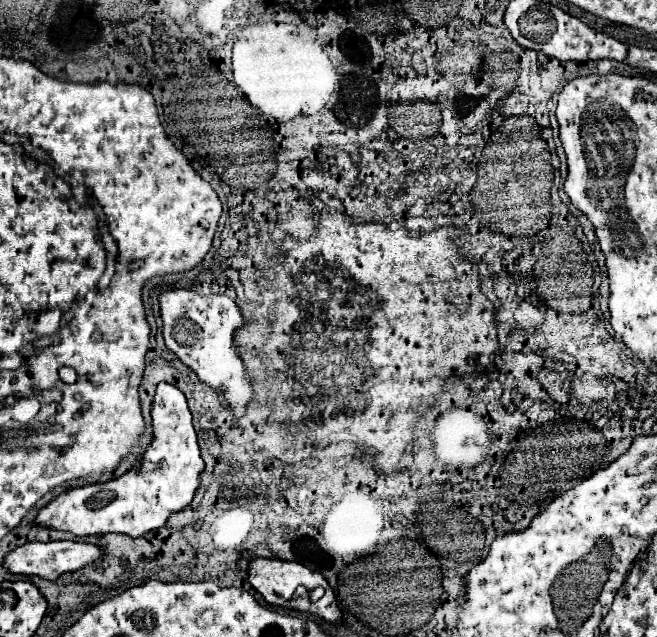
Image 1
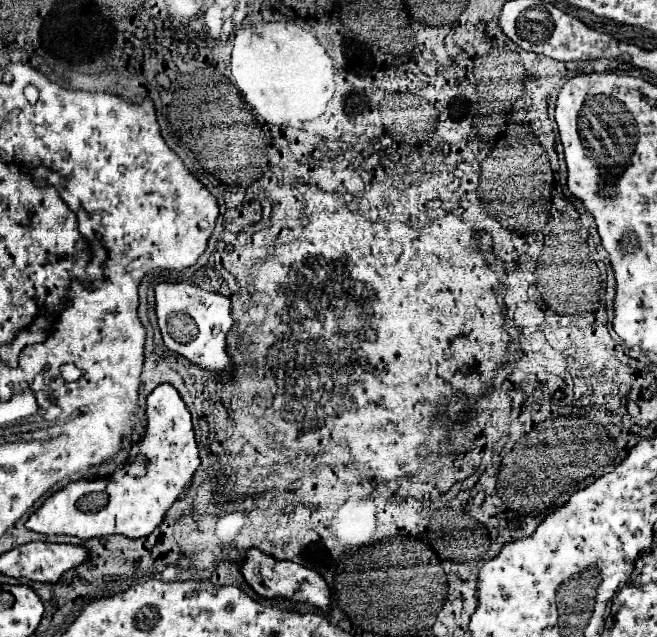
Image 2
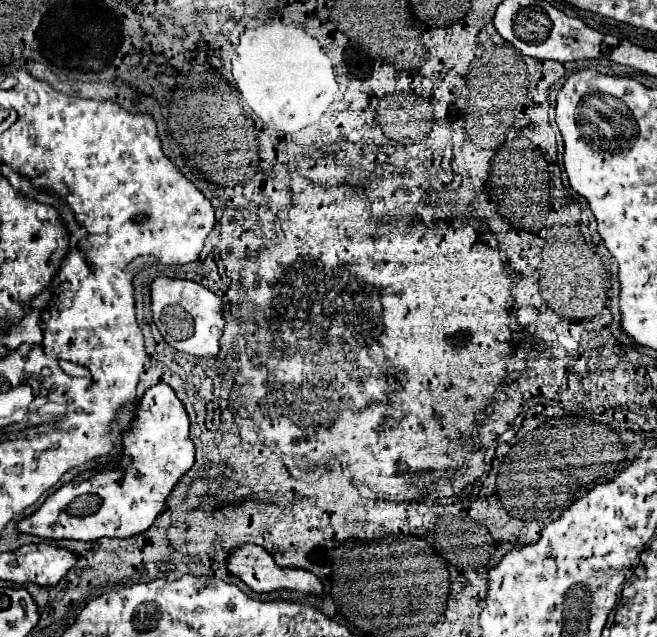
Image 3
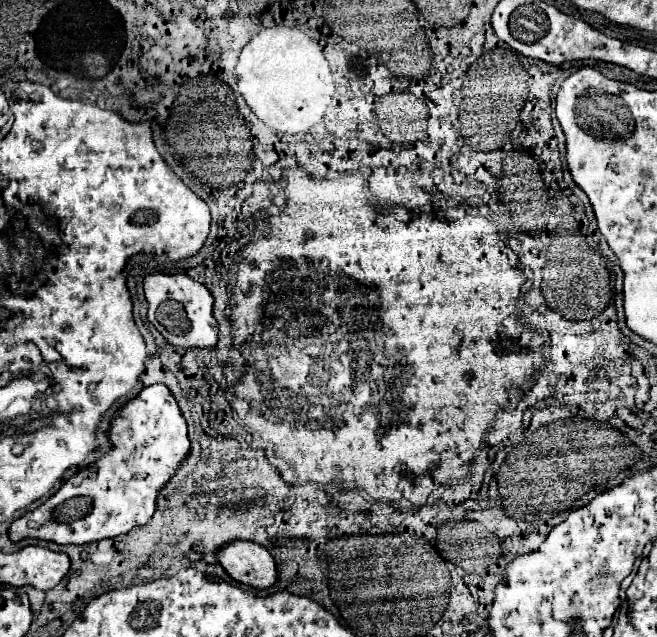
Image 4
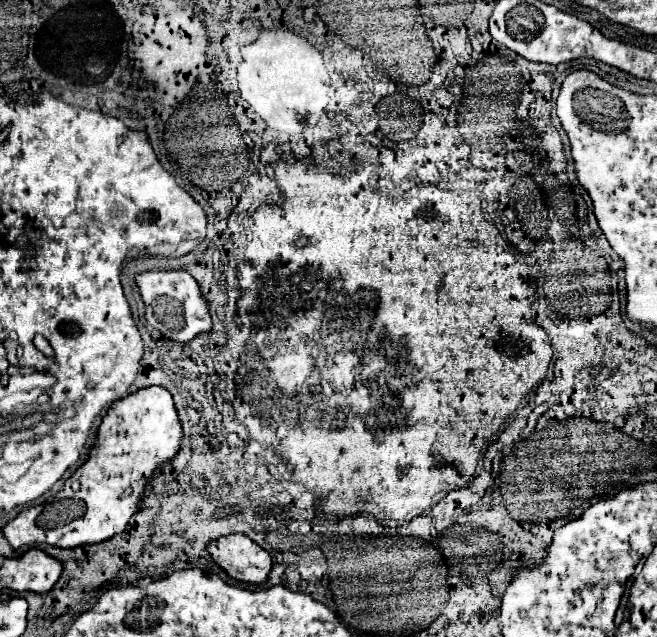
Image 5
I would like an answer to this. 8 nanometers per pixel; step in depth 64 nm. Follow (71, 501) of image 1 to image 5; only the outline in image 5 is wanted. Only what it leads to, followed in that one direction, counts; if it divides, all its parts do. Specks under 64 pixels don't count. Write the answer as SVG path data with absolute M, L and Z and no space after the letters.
M150 386L134 394L128 394L126 398L120 398L118 402L110 406L106 416L102 418L102 424L98 426L96 442L92 444L90 454L84 460L84 464L66 480L64 488L52 498L52 502L26 508L18 512L16 518L6 522L2 528L4 538L10 542L14 550L22 548L24 544L34 544L34 542L46 542L58 548L76 548L82 544L98 544L102 540L112 538L114 534L122 532L128 520L134 516L134 512L138 512L136 504L142 498L146 480L164 462L176 456L180 440L182 440L182 426L178 422L174 400L166 388Z

